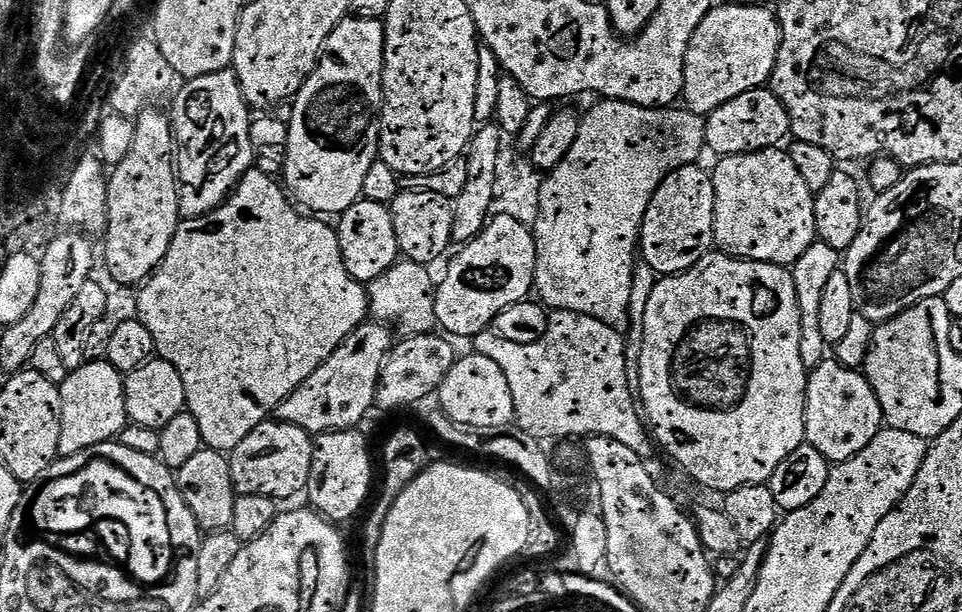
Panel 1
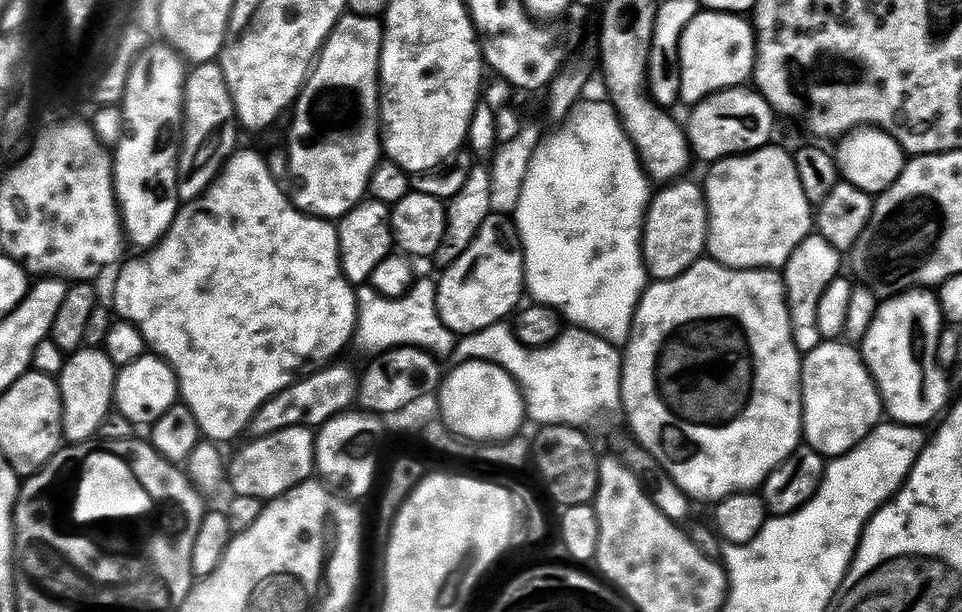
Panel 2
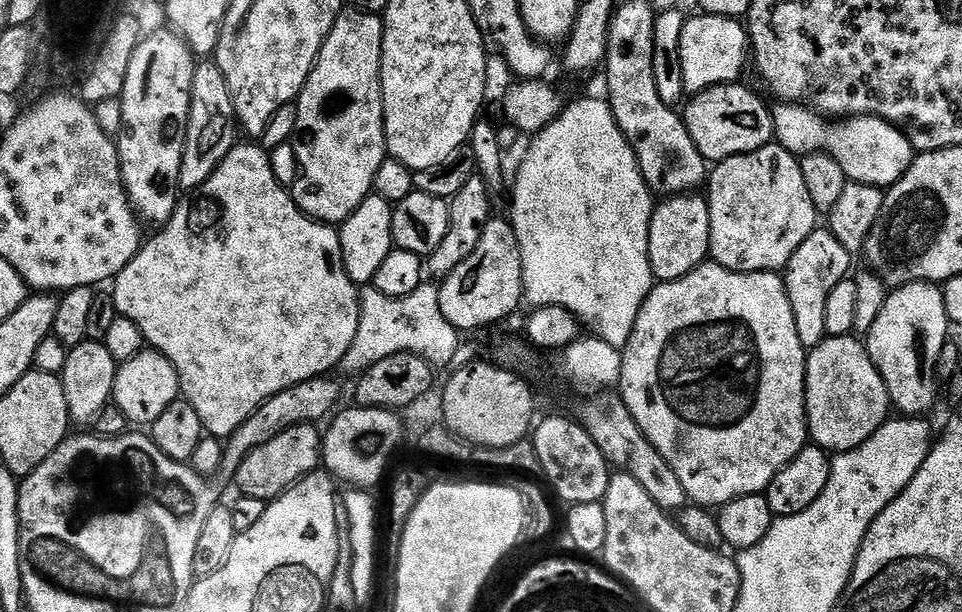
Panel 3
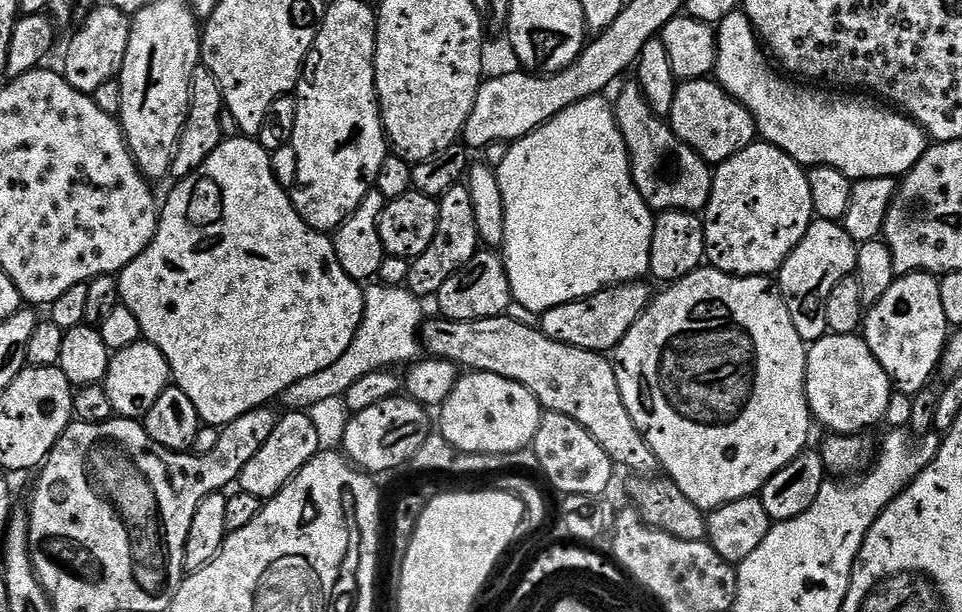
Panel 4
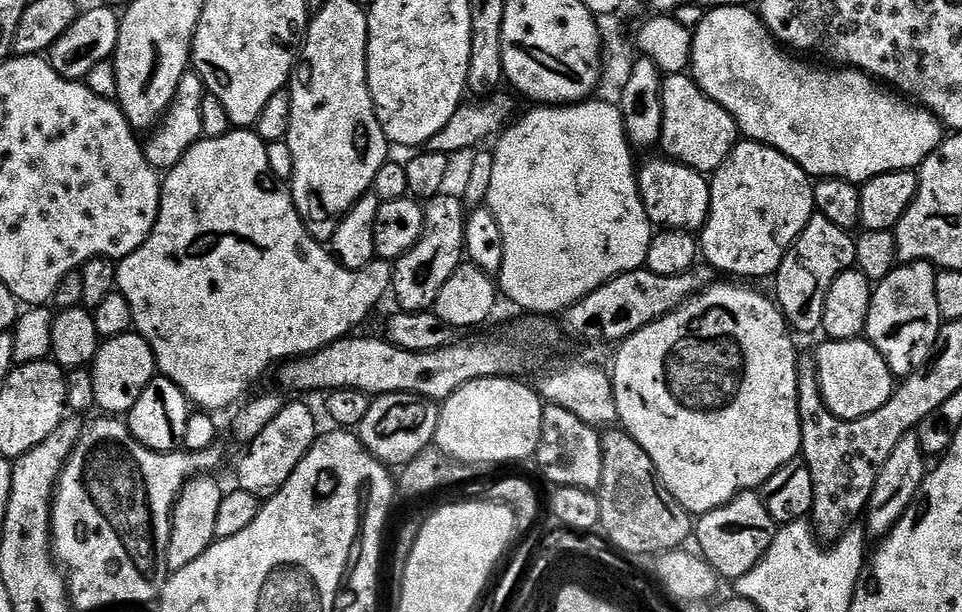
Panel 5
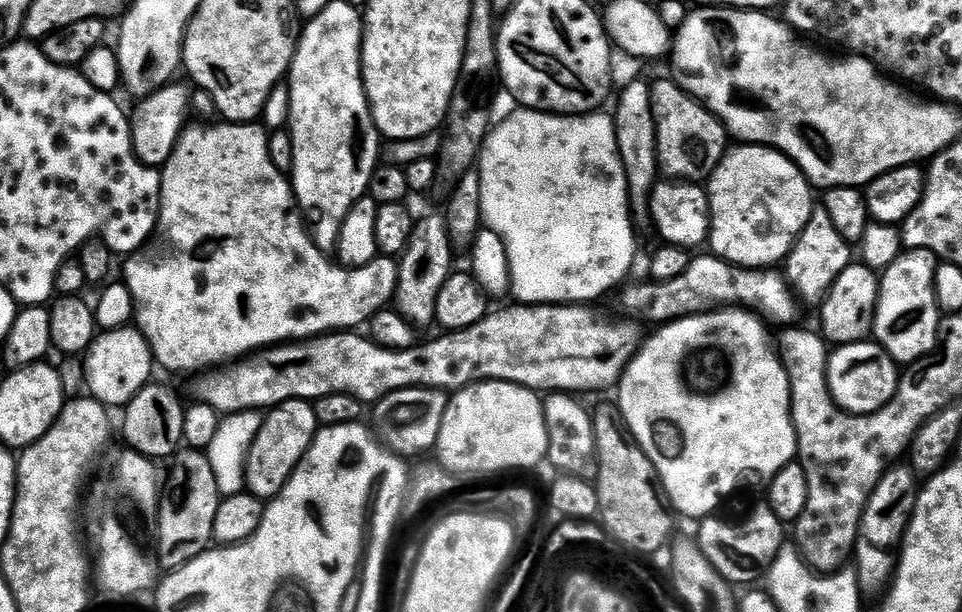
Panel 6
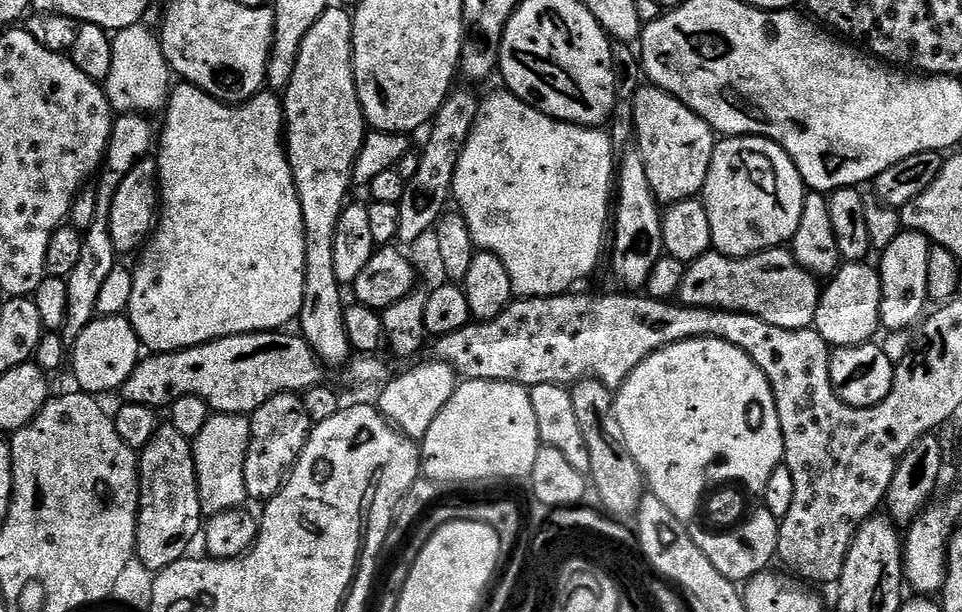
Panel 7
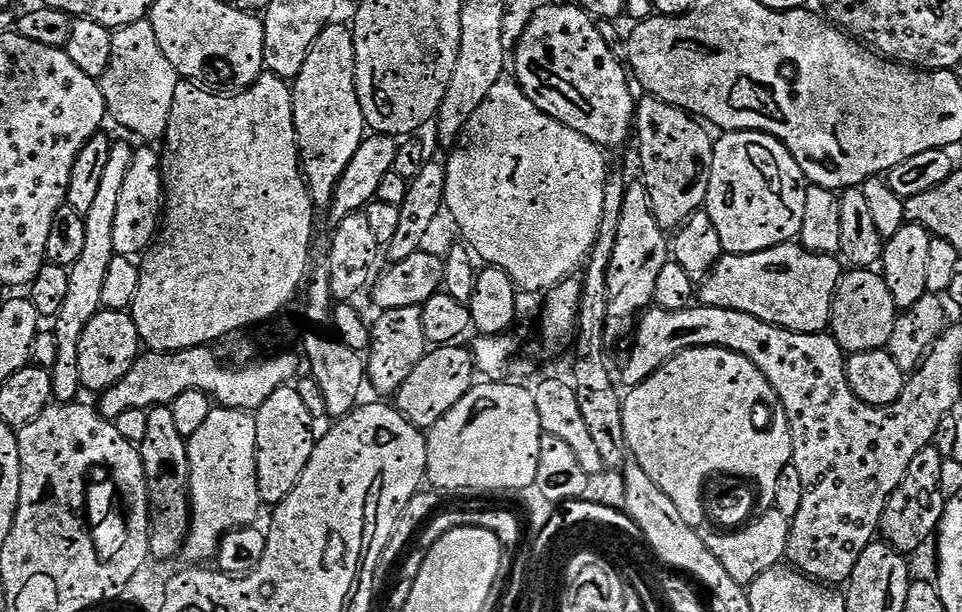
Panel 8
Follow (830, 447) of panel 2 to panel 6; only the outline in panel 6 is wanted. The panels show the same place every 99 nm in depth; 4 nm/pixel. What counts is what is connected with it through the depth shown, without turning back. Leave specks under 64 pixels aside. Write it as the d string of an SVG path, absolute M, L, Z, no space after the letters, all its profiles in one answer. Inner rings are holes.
M861 342L859 344L839 345L828 358L828 385L832 391L832 397L840 408L847 412L853 412L859 416L865 416L871 412L877 412L882 406L886 406L892 400L896 392L896 384L900 381L898 365L886 349L875 342Z

